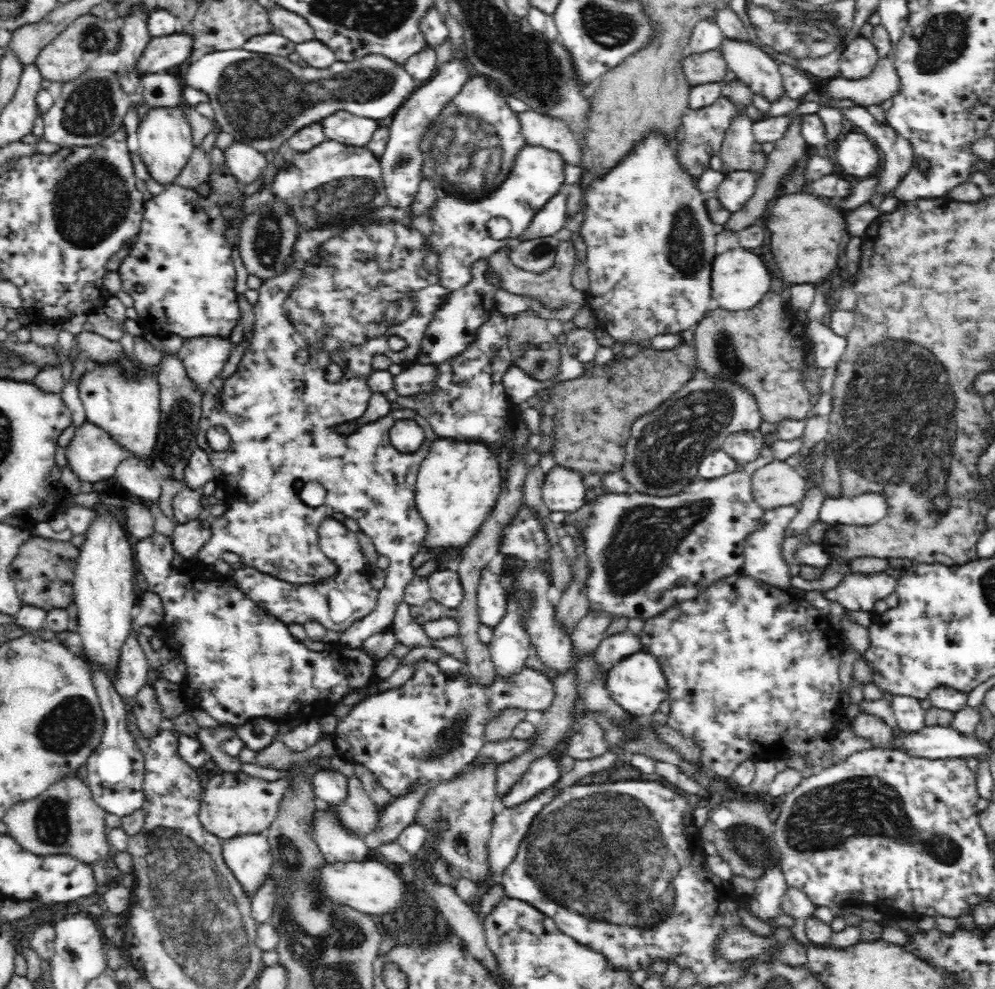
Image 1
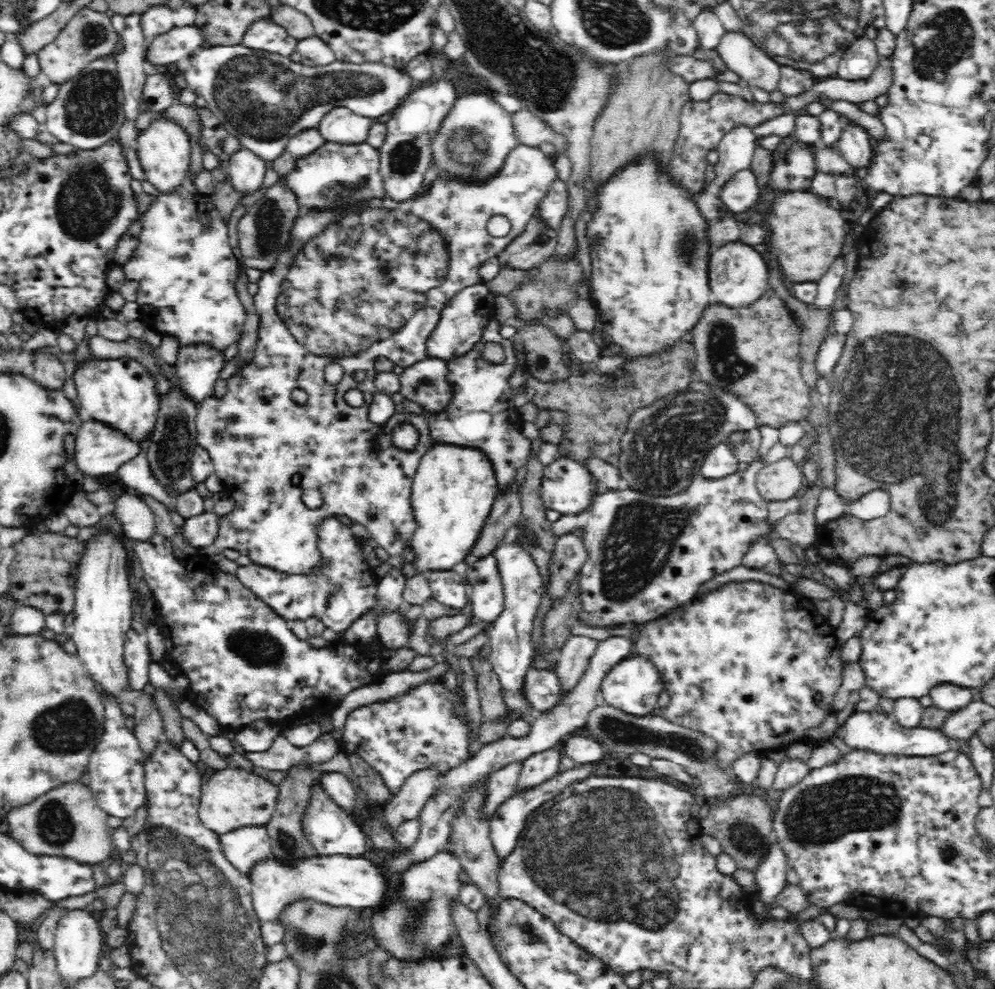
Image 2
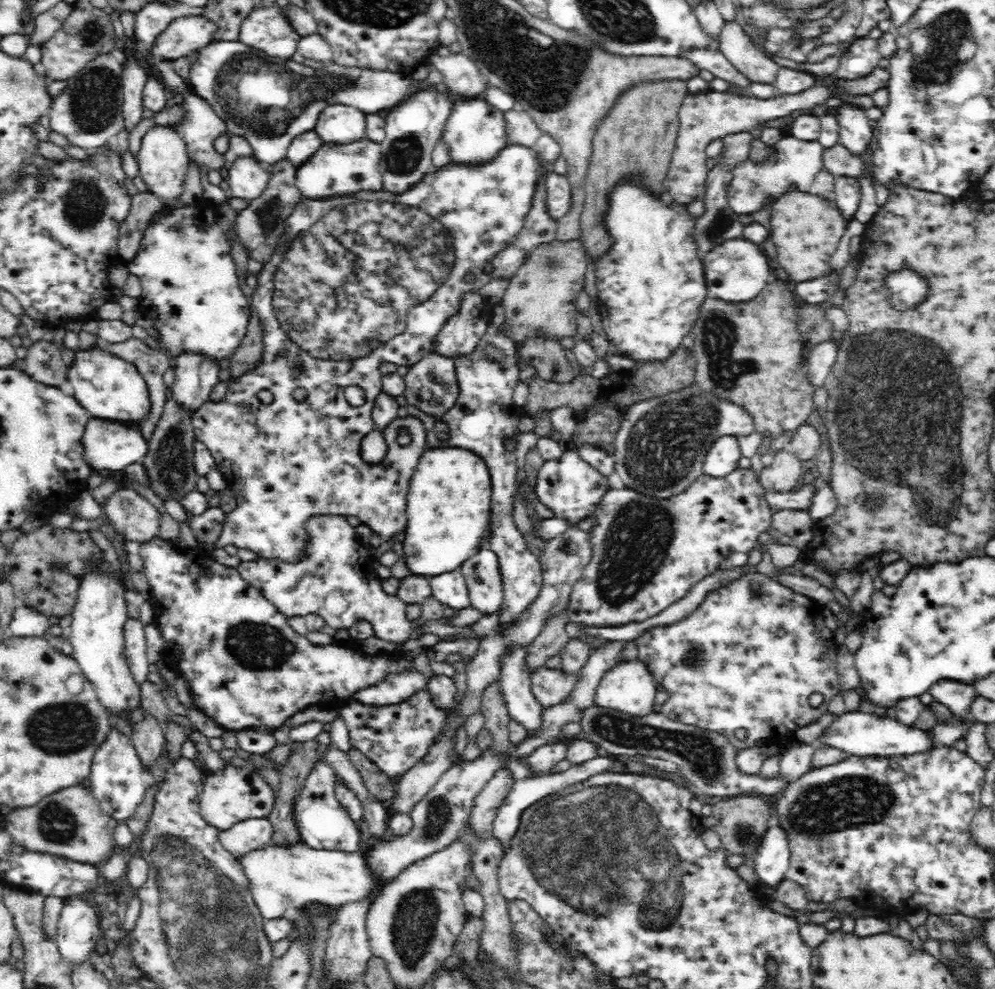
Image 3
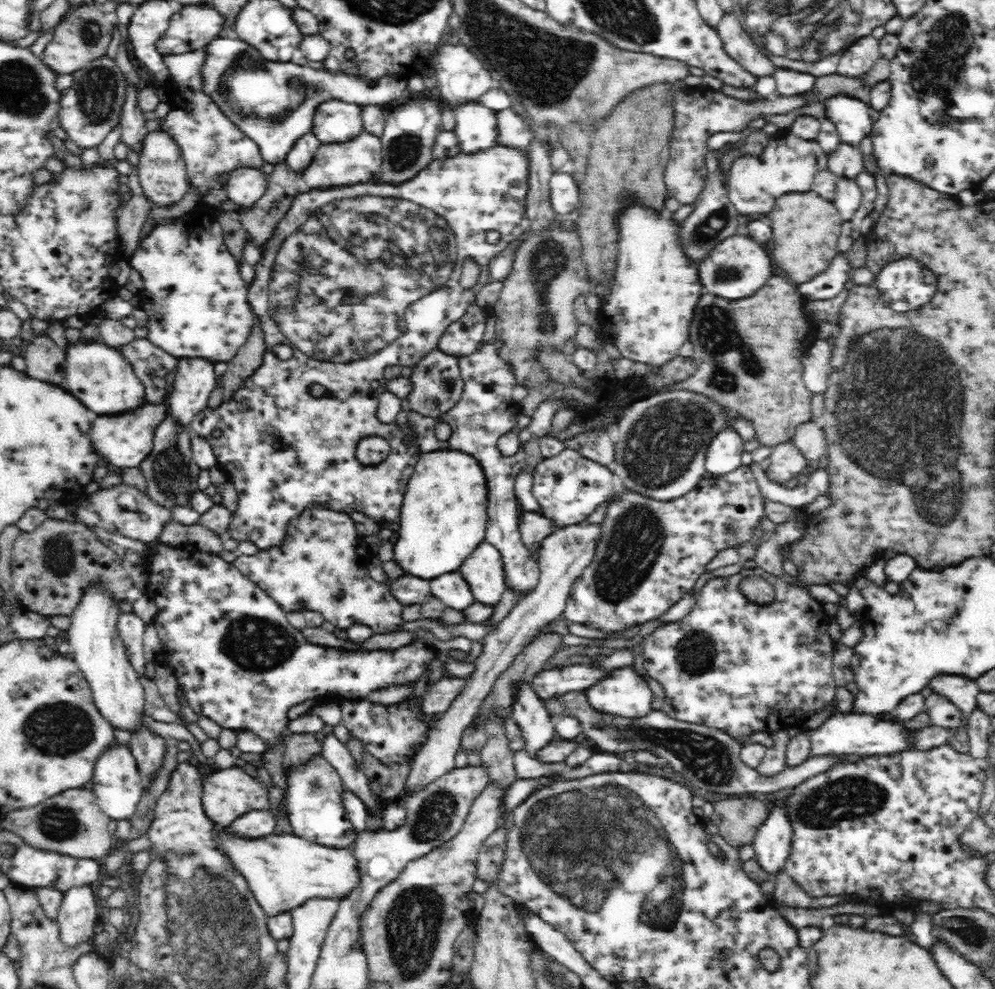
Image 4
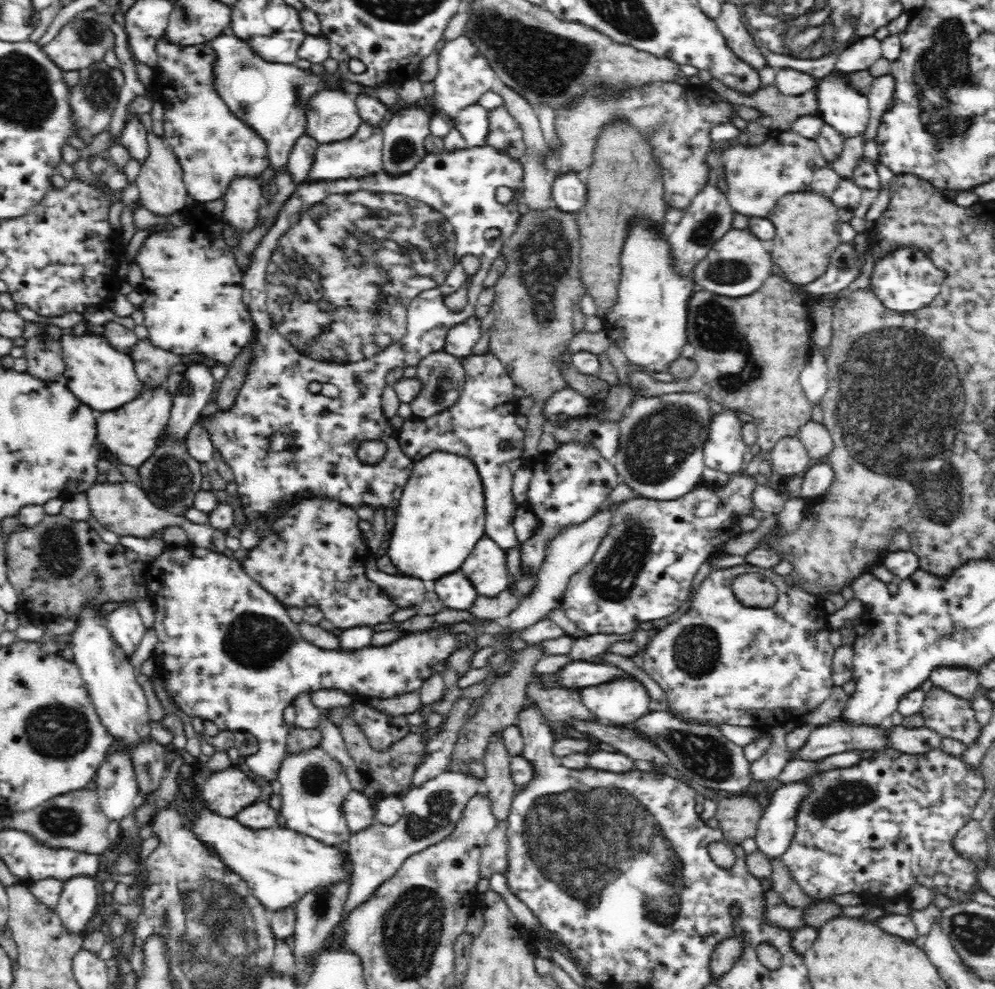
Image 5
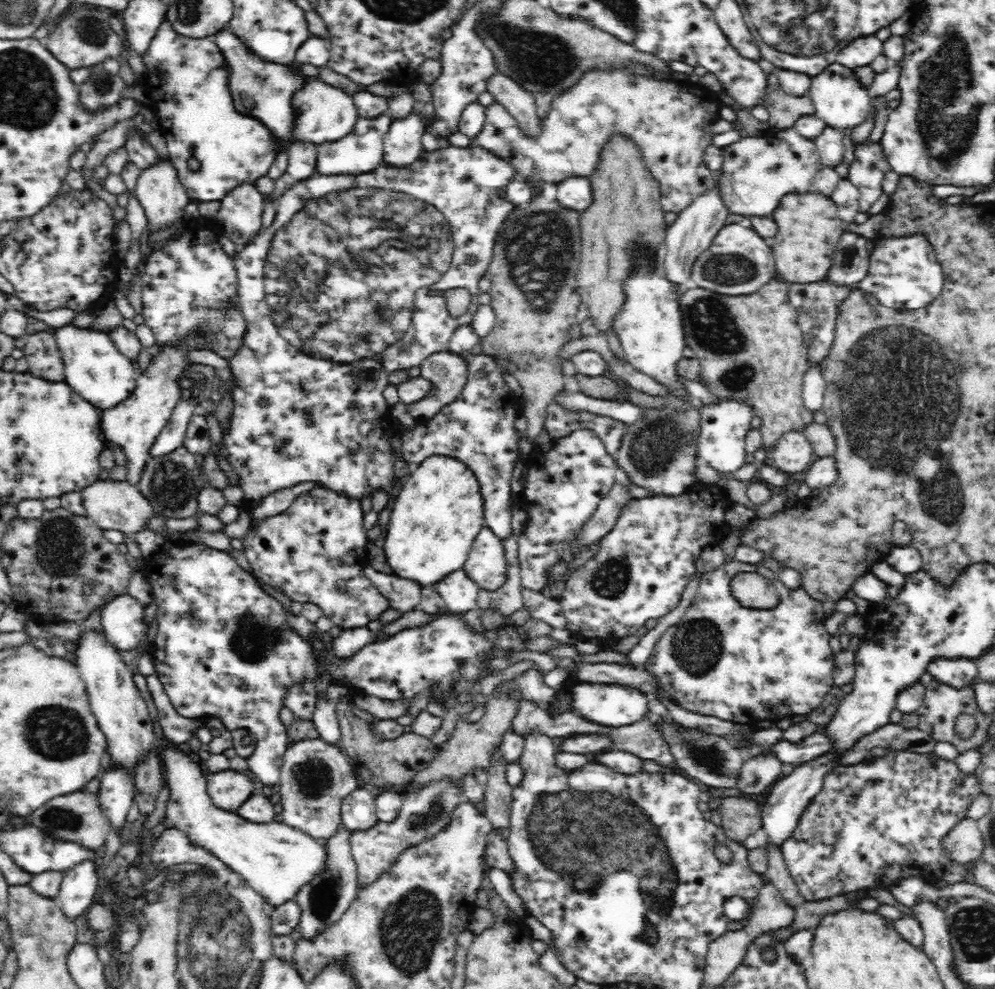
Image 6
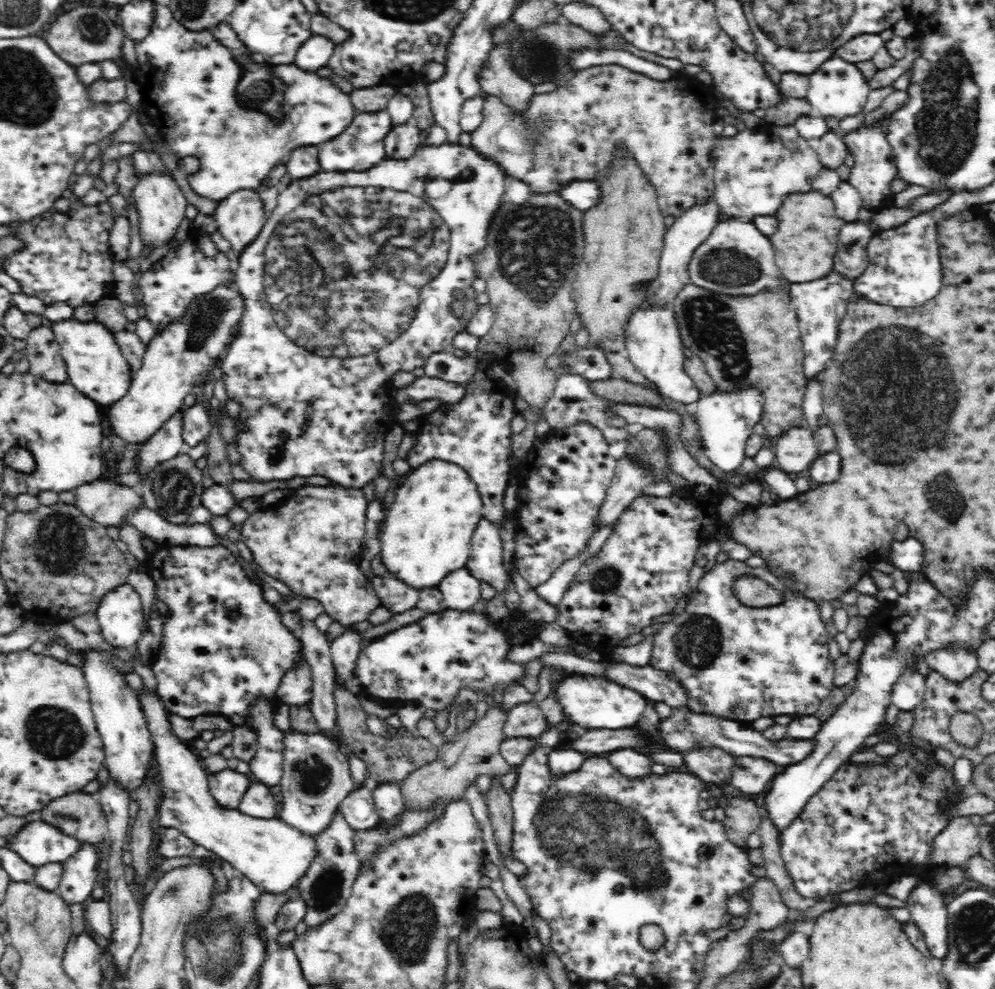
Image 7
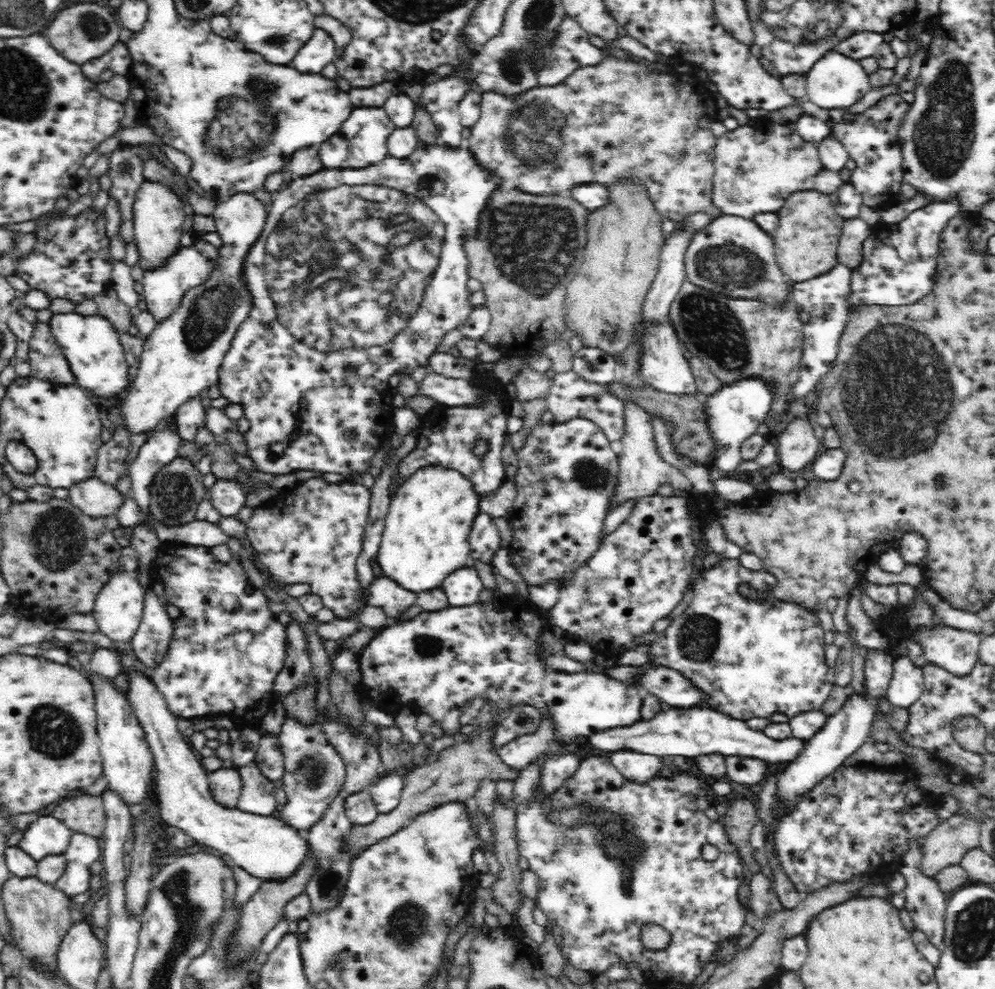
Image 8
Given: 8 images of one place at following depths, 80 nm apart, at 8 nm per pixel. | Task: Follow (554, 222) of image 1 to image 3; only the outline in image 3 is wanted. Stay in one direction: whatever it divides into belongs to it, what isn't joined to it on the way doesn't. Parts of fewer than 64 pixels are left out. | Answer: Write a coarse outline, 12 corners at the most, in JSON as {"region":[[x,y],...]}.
{"region":[[551,169],[546,178],[548,211],[558,218],[568,214],[572,185],[567,175]]}

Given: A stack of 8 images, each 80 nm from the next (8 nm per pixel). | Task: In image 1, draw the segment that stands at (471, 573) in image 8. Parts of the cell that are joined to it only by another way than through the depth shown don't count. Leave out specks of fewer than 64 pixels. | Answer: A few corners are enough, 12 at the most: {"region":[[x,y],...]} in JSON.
{"region":[[455,567],[427,576],[432,599],[458,608],[464,588]]}

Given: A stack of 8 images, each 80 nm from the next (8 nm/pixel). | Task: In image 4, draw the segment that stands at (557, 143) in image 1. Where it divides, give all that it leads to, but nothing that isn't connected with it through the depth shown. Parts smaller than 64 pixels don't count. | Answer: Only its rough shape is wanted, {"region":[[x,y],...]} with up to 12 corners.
{"region":[[512,109],[495,114],[500,146],[525,150],[532,130]]}

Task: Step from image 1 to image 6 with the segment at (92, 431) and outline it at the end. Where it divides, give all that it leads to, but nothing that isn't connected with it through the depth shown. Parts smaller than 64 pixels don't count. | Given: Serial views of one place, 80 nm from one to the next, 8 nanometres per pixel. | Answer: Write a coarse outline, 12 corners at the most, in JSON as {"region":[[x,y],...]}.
{"region":[[210,331],[157,344],[130,396],[100,418],[137,486],[149,448],[191,384]]}

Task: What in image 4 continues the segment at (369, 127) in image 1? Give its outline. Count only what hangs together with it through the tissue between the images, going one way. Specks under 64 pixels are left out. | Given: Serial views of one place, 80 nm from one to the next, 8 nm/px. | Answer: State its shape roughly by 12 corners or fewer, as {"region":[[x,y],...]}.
{"region":[[329,98],[316,105],[311,133],[323,143],[362,130],[356,103]]}

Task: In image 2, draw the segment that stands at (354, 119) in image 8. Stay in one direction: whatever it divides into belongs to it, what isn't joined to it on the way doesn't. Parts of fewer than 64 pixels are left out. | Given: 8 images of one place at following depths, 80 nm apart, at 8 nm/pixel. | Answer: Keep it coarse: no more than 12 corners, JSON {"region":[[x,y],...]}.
{"region":[[326,141],[286,178],[303,210],[385,196],[379,149]]}

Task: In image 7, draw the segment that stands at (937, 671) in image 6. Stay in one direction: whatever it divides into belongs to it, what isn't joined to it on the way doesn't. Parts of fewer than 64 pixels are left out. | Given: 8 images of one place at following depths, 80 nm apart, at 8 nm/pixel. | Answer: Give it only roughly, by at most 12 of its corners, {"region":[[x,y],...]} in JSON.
{"region":[[944,645],[929,650],[930,669],[954,681],[979,667],[974,647]]}

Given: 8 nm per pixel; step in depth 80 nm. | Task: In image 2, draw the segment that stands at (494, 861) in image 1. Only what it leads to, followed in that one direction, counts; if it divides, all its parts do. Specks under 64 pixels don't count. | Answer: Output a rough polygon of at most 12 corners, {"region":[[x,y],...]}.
{"region":[[602,762],[574,765],[540,786],[518,790],[489,821],[500,860],[526,818],[562,790],[589,778]]}

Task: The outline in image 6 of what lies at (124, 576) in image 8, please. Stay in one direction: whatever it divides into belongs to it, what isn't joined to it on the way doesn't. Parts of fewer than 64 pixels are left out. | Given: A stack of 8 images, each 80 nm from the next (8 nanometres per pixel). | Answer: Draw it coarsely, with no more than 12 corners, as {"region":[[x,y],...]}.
{"region":[[118,593],[101,607],[103,637],[119,651],[144,636],[144,606]]}

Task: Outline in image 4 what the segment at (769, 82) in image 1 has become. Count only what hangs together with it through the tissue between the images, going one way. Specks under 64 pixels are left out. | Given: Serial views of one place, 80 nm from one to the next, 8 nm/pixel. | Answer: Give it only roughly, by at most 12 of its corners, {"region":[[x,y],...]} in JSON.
{"region":[[735,11],[717,24],[726,53],[756,78],[772,76],[774,64]]}

